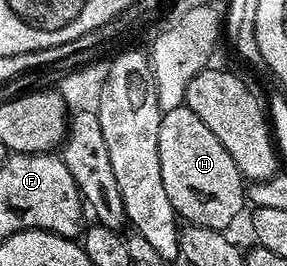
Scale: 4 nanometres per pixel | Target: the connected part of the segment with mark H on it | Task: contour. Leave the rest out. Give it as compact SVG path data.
M184 103L161 114L159 123L159 171L163 171L163 187L167 190L167 199L175 207L178 218L190 225L202 225L208 229L228 230L228 225L247 205L247 181L241 176L239 167L228 153L219 138L211 133L194 111Z

